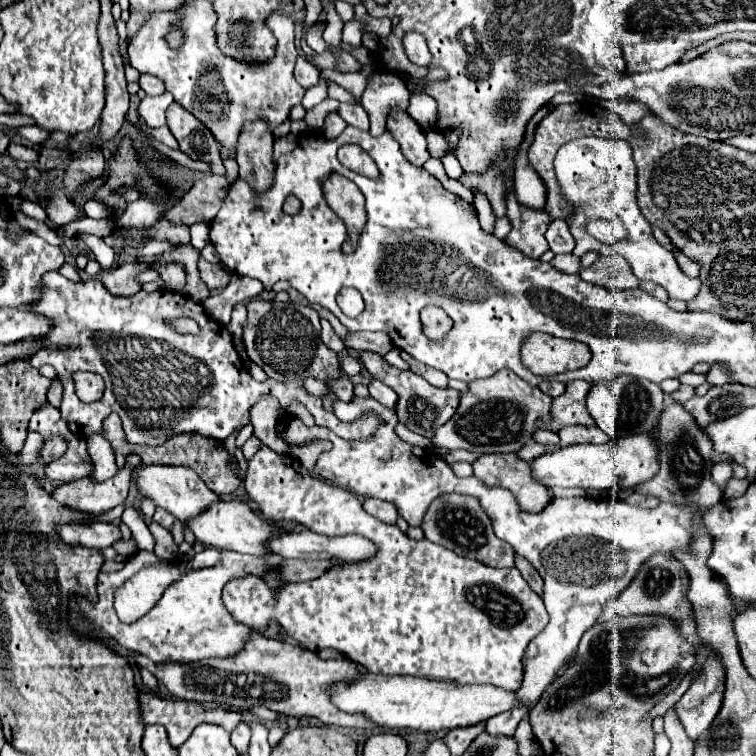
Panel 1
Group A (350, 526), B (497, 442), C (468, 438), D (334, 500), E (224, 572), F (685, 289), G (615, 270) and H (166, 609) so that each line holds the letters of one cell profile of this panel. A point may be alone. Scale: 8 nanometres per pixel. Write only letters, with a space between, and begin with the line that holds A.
A D
B C
E H
F
G

